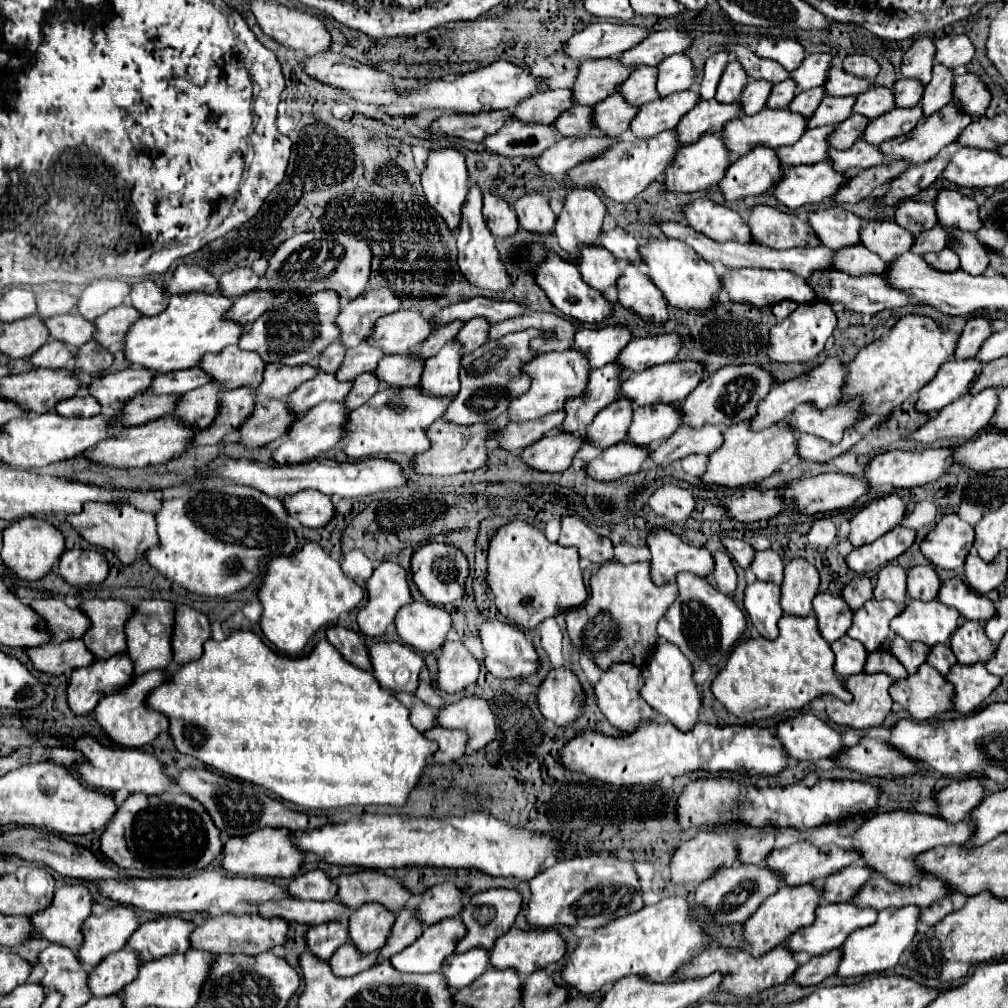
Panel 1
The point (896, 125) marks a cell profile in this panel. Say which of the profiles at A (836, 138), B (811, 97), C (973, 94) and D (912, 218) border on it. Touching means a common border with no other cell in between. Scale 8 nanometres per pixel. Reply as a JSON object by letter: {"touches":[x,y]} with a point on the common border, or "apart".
{"A":{"touches":[864,129]},"B":"apart","C":"apart","D":"apart"}

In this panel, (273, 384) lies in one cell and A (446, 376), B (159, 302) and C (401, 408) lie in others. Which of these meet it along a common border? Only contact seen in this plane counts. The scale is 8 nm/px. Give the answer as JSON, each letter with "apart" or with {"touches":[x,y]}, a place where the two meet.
{"A":"apart","B":"apart","C":"apart"}

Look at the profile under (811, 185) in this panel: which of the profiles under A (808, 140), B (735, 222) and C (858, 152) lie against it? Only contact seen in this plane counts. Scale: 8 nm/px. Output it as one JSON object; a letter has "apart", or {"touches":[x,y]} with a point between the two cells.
{"A":{"touches":[805,164]},"B":"apart","C":{"touches":[835,169]}}

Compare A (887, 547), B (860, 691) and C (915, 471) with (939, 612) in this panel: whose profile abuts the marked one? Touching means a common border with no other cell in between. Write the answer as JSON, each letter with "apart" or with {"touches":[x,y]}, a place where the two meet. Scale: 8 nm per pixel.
{"A":"apart","B":"apart","C":"apart"}

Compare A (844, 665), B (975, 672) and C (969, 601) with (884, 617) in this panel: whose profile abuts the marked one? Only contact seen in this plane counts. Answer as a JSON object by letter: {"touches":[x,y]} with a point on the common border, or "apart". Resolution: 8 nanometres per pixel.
{"A":{"touches":[859,641]},"B":"apart","C":"apart"}

